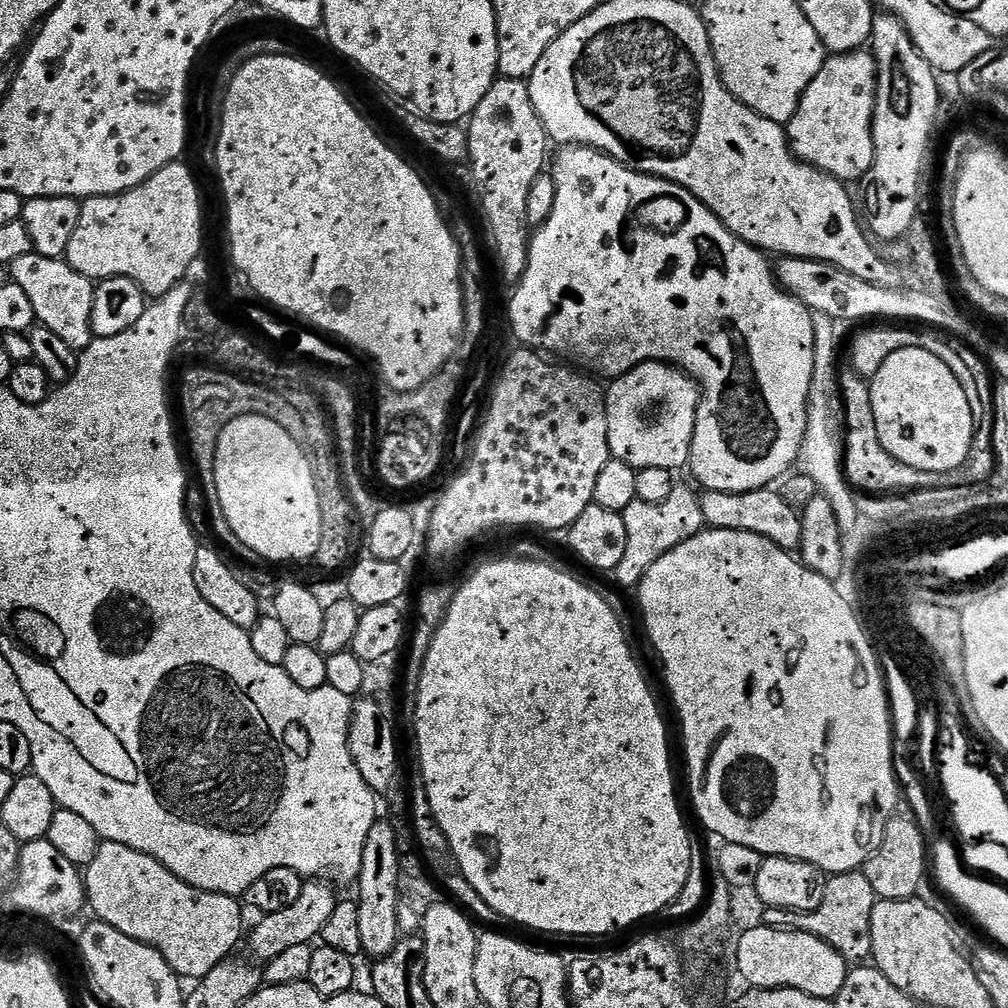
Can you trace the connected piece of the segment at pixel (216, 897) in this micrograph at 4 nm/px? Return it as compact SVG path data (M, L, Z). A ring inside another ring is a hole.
M118 842L101 843L98 854L94 854L94 862L86 869L86 900L96 911L97 921L109 924L122 934L134 938L143 944L157 948L166 958L172 971L181 978L189 976L192 982L203 980L214 966L229 959L236 948L236 943L245 935L244 912L240 909L241 901L235 896L223 896L213 892L203 892L178 878L162 862L154 857L142 854L138 850L130 850L130 846L122 846Z

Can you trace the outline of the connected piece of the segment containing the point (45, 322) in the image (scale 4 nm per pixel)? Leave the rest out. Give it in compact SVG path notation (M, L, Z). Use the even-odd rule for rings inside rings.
M36 252L26 254L26 258L18 258L10 265L11 283L22 286L22 291L30 297L34 305L34 314L43 327L54 330L66 346L70 346L77 354L89 348L94 339L90 312L94 310L93 281L87 280L68 265L67 259L46 258Z

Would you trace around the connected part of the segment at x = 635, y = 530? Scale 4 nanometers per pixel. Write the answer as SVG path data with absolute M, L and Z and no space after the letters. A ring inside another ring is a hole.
M680 482L675 485L665 501L655 504L637 499L630 502L630 506L626 506L622 513L626 522L626 554L622 554L622 562L618 562L614 573L614 579L622 587L635 589L646 574L646 570L650 570L650 566L654 566L654 562L658 562L662 554L674 550L674 546L705 531L700 496L697 489L692 488L687 488Z

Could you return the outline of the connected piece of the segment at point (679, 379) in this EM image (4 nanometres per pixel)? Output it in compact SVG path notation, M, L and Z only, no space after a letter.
M658 360L639 364L607 385L608 450L615 459L637 470L662 467L677 470L692 459L700 385L679 368Z

